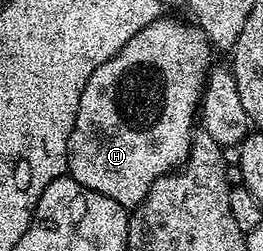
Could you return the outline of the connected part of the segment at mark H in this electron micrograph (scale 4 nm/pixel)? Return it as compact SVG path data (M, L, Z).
M166 17L154 19L152 23L145 25L145 29L141 29L136 35L129 37L129 41L125 41L122 49L109 61L105 61L105 65L101 65L95 70L93 77L89 77L89 81L81 93L79 111L75 114L75 124L67 142L67 170L70 178L85 185L85 189L93 189L105 197L113 197L113 201L117 201L117 205L122 207L128 209L138 207L139 202L145 197L145 193L149 193L153 181L157 181L157 177L167 175L170 171L180 167L187 159L187 154L191 152L191 137L197 127L197 112L203 94L203 84L207 82L207 76L213 67L213 62L211 63L213 47L204 31L200 31L198 26L188 23L182 23L179 19L166 19Z

